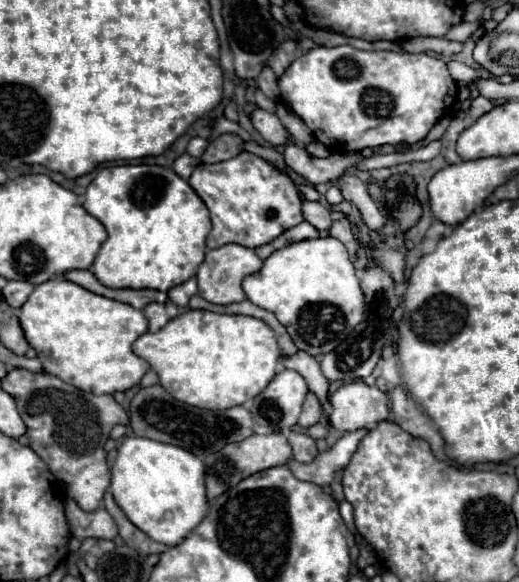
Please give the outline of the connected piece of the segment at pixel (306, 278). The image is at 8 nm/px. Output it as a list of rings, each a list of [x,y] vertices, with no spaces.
[[[334,237],[306,239],[306,241],[298,241],[274,251],[264,261],[258,273],[252,273],[244,279],[242,287],[246,297],[254,305],[266,311],[272,311],[276,319],[288,329],[290,337],[294,339],[294,345],[312,357],[330,353],[338,343],[342,343],[350,335],[350,331],[354,331],[354,327],[362,321],[362,315],[364,315],[364,295],[360,291],[356,269],[350,261],[346,247]]]

